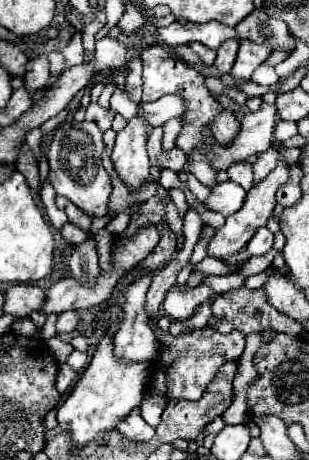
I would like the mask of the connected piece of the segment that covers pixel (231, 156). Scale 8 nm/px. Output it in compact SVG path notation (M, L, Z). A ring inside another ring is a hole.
M261 104L257 112L245 114L241 130L231 144L213 144L207 148L209 164L215 172L227 170L231 164L241 162L253 154L261 154L273 146L273 128L277 124L275 106Z

